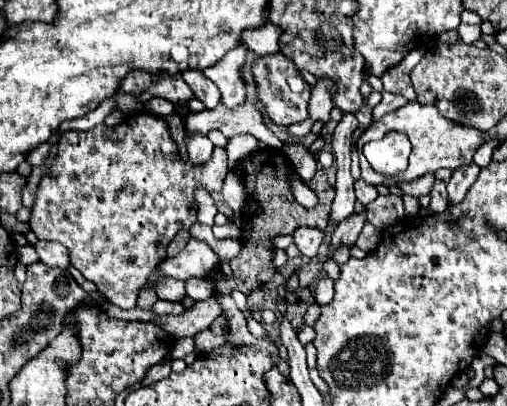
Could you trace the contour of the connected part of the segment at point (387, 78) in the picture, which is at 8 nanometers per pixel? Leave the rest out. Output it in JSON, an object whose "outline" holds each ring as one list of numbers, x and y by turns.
{"outline":[[426,47,412,49,412,53,408,53,408,57,404,57,404,61,400,61,400,65,394,65,392,69,388,69,388,73,382,75,384,91,402,95,408,101,416,101,416,93,414,93,414,87,410,81,410,69,422,59,424,53,426,53]]}

